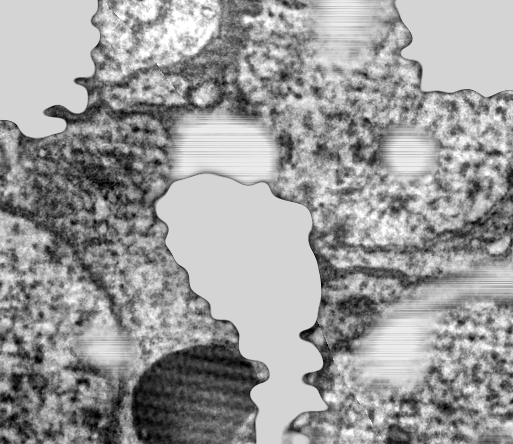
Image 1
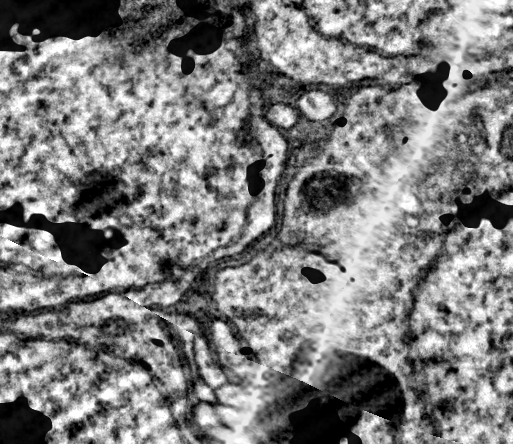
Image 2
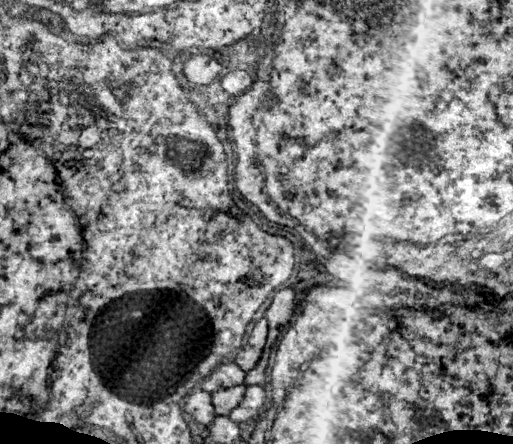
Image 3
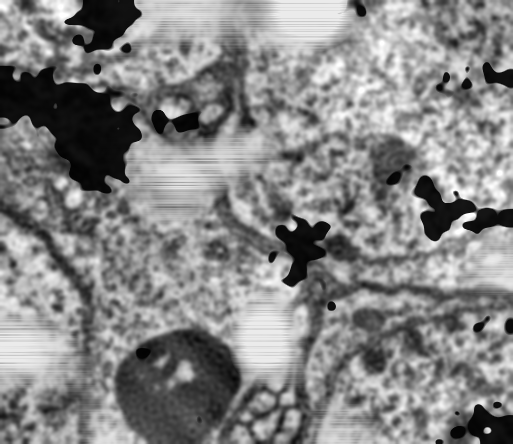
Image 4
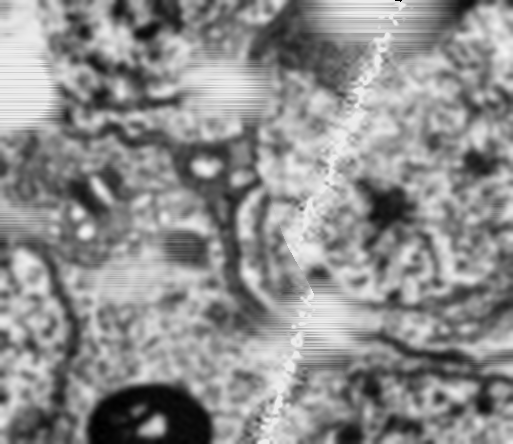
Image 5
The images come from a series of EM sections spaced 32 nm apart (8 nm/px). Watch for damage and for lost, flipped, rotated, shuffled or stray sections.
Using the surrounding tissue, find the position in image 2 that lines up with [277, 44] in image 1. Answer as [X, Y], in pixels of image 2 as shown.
[205, 73]

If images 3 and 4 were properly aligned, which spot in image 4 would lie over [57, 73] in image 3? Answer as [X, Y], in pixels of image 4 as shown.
[31, 141]

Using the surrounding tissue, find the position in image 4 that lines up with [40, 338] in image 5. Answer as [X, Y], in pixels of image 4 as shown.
[52, 314]

